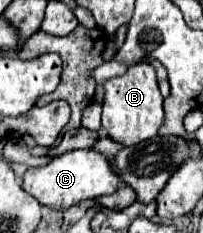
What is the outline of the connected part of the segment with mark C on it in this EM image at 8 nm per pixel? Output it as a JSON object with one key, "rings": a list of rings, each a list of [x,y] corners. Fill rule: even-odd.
{"rings":[[[93,148],[65,152],[61,156],[55,156],[47,166],[29,168],[23,176],[23,188],[31,196],[35,196],[41,204],[51,206],[55,210],[65,210],[87,198],[99,198],[103,194],[113,194],[119,182],[121,178],[113,172],[107,156]]]}

